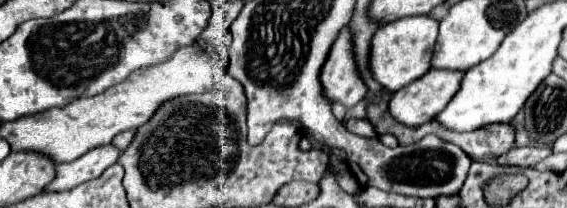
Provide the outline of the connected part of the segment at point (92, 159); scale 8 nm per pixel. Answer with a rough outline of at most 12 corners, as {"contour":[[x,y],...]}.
{"contour":[[113,146],[57,164],[43,192],[63,192],[97,178],[117,162]]}

